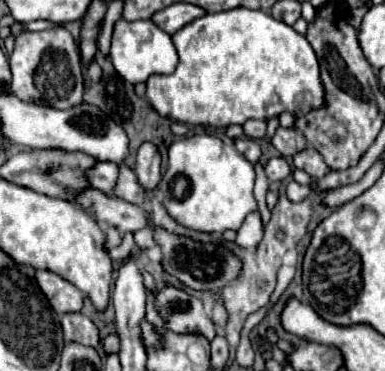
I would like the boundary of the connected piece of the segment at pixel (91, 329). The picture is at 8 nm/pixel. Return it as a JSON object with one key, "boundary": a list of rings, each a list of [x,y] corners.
{"boundary":[[[67,313],[67,315],[63,315],[61,325],[63,325],[65,341],[77,341],[77,343],[83,343],[83,345],[99,347],[99,343],[101,343],[99,329],[83,313]]]}

